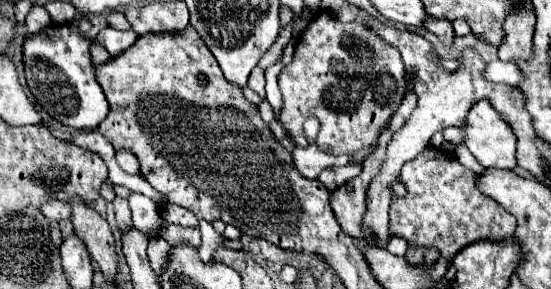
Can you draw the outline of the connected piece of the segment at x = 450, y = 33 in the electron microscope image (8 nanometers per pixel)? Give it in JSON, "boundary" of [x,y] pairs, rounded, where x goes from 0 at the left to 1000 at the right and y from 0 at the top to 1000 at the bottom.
{"boundary":[[[782,59],[775,80],[779,80],[775,100],[786,107],[808,163],[819,163],[819,156],[822,156],[822,142],[826,142],[826,107],[822,107],[822,87],[819,87],[819,80],[811,80],[808,66],[786,66],[786,59]]]}

